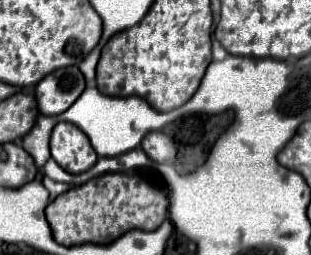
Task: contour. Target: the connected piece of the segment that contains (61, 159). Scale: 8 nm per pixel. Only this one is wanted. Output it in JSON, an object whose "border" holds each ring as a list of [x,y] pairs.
{"border":[[[59,122],[51,134],[51,156],[69,174],[81,174],[97,162],[89,138],[73,124]]]}

